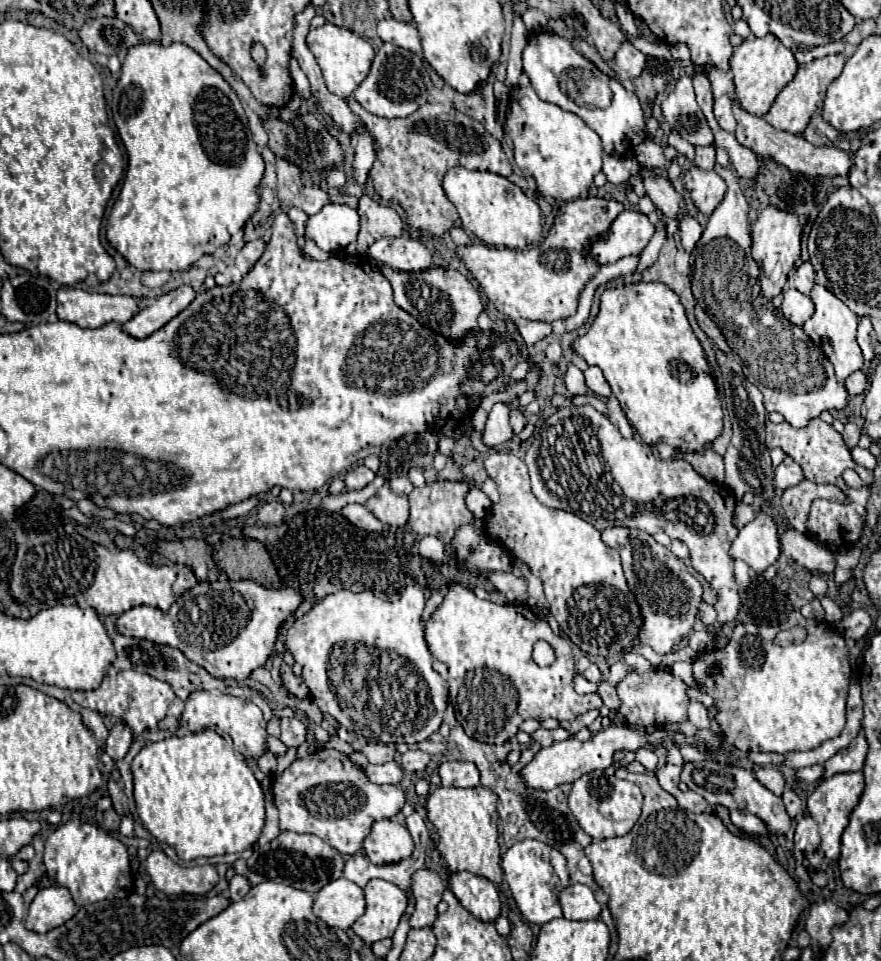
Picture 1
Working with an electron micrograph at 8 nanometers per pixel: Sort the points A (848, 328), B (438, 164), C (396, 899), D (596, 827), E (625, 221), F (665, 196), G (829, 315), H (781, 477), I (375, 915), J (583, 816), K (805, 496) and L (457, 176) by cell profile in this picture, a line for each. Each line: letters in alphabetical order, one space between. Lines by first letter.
A G
B
C I
D J
E
F
H
K
L

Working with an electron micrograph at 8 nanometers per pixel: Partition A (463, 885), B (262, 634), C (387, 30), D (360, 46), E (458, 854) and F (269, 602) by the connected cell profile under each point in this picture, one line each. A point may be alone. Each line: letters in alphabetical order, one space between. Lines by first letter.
A
B F
C
D
E

